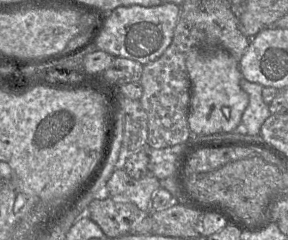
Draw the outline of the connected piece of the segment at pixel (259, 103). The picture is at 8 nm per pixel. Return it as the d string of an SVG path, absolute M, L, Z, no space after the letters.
M245 78L240 79L240 86L249 97L249 103L243 112L241 124L245 125L249 135L259 135L262 124L271 115L268 105L262 98L264 86L250 82Z

